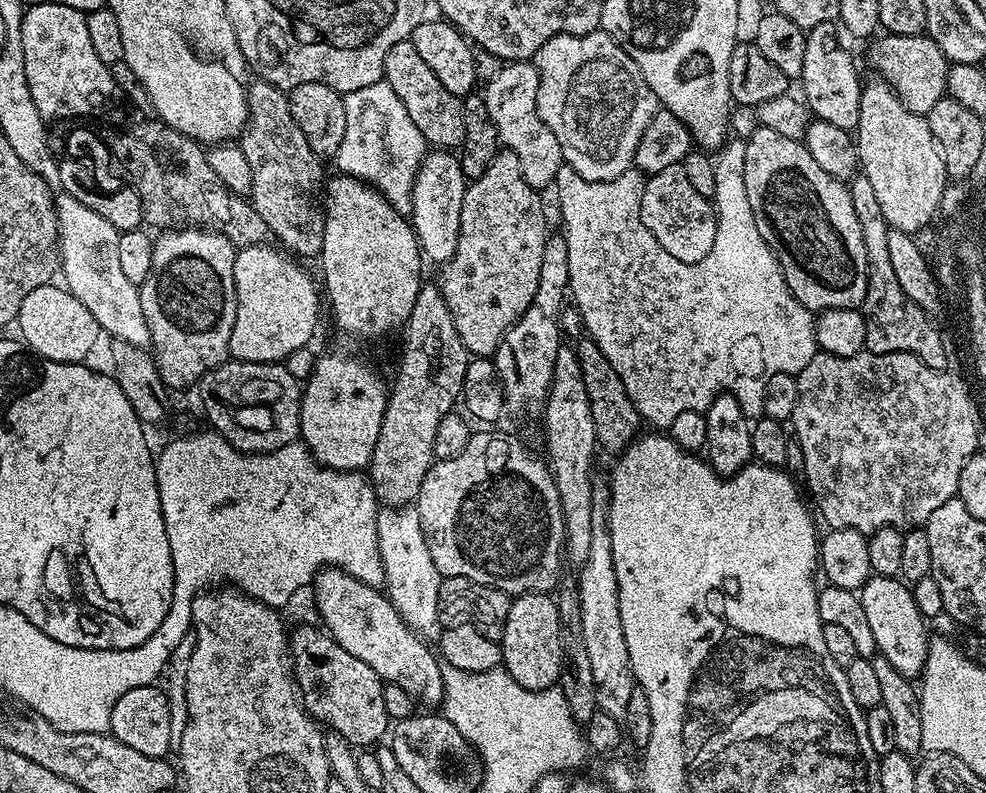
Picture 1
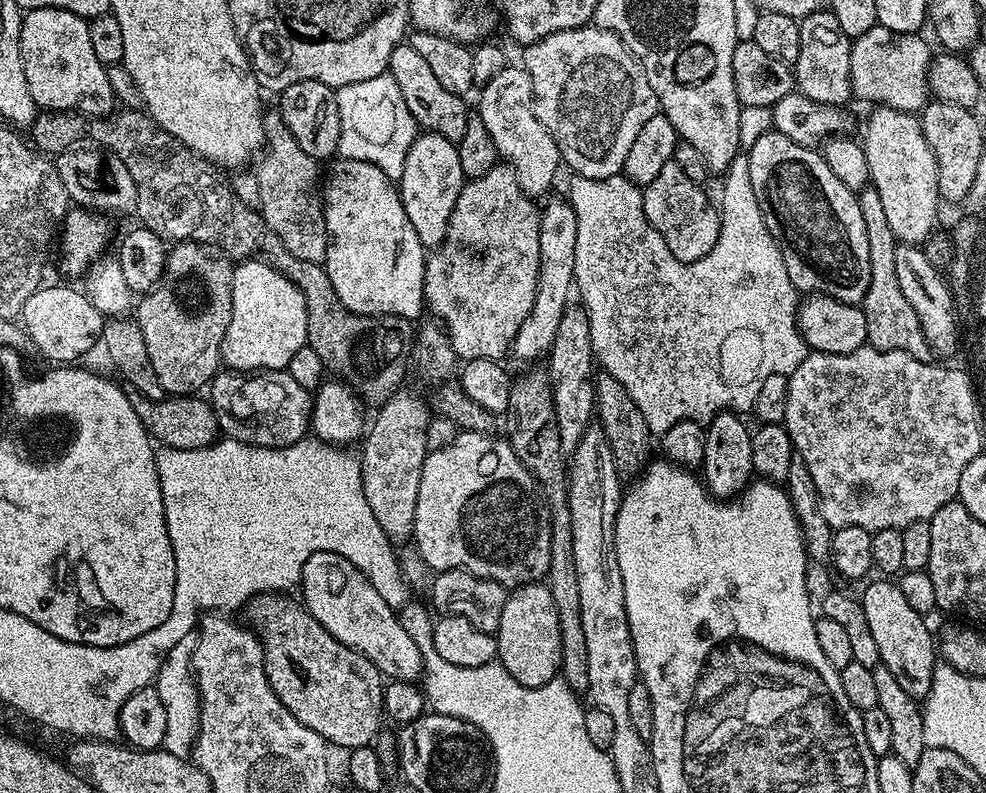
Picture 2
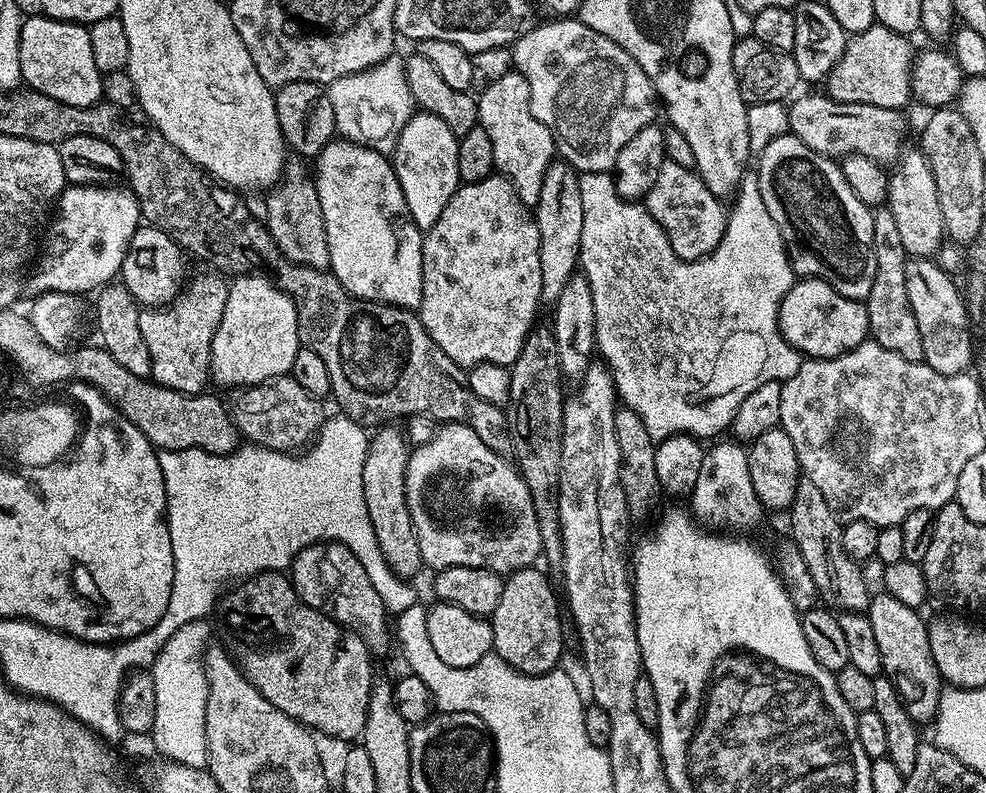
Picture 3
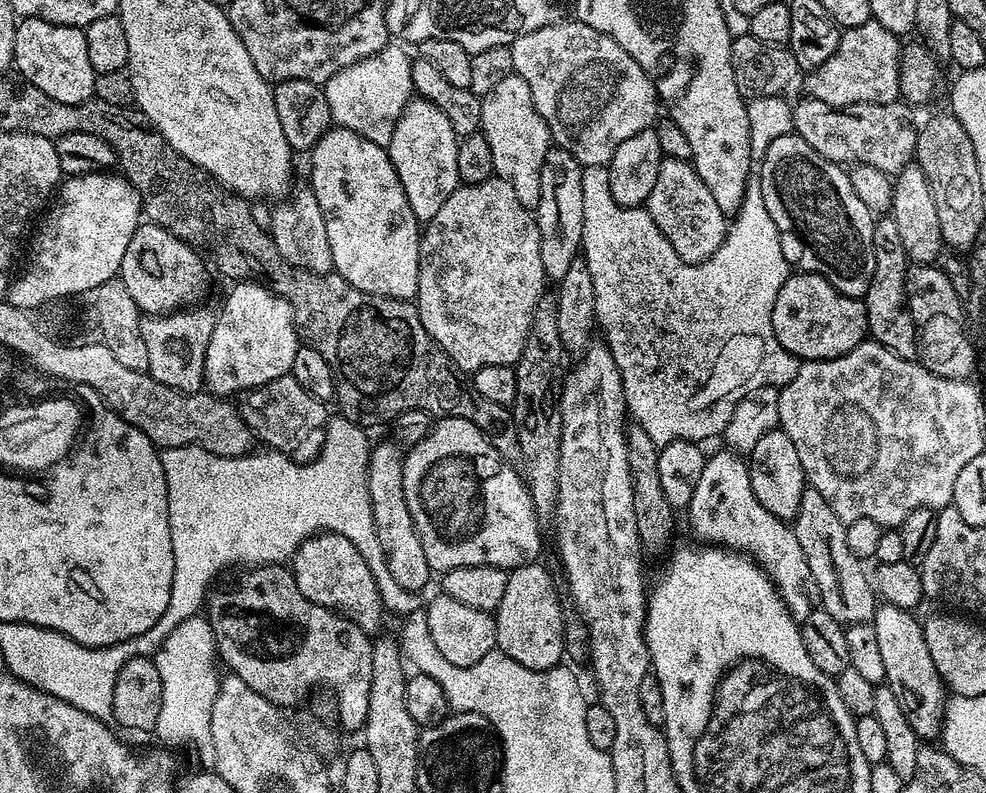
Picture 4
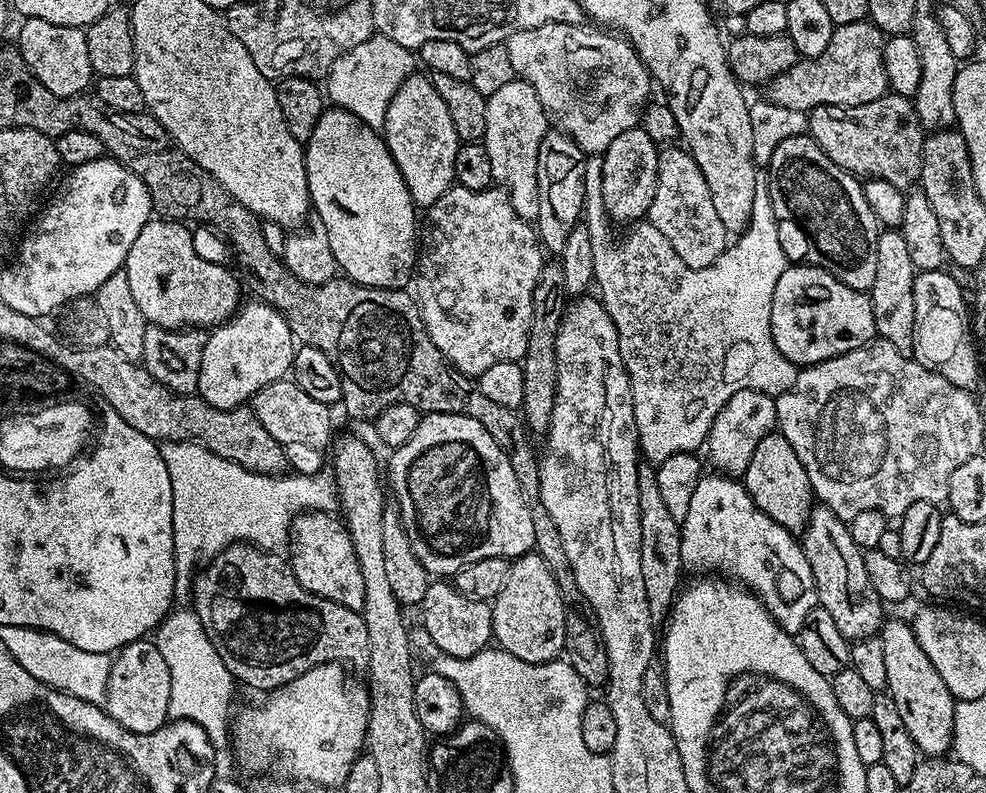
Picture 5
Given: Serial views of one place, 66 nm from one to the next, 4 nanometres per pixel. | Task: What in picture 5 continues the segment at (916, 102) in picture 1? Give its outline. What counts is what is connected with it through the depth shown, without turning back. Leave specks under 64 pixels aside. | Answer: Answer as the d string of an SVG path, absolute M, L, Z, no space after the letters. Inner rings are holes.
M865 18L849 24L837 24L832 29L830 46L822 54L800 58L790 70L778 74L766 85L766 99L789 110L810 113L812 108L831 104L834 107L854 107L874 102L889 91L884 65L885 33Z

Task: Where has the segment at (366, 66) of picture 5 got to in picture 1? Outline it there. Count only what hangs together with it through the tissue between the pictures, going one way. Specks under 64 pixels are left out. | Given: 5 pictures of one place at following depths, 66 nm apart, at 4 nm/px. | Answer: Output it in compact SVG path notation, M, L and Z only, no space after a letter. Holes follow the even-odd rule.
M385 79L362 86L362 90L345 92L343 97L346 134L334 157L335 171L371 184L393 204L397 212L407 213L412 202L412 184L430 148L422 130L414 126L410 114L406 114L406 106L402 106L398 94L394 94Z

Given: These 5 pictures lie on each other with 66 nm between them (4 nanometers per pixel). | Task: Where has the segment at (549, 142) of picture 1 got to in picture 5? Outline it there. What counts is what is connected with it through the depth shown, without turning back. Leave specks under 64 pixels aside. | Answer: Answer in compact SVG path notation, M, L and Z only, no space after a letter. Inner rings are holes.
M519 78L506 82L506 86L494 90L494 94L486 99L486 134L482 142L486 146L486 154L490 154L493 181L506 189L508 200L520 217L535 221L540 205L538 150L542 146L542 138L550 130L548 113L544 111L542 102L538 102L534 86Z

